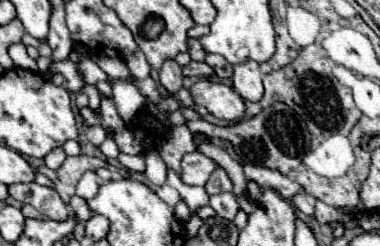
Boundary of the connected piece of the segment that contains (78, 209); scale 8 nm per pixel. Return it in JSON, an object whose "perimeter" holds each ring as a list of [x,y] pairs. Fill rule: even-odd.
{"perimeter":[[[72,196],[72,198],[70,198],[70,208],[72,208],[74,218],[76,218],[78,222],[86,222],[86,220],[90,220],[90,216],[92,216],[86,200],[80,198],[80,196]]]}

